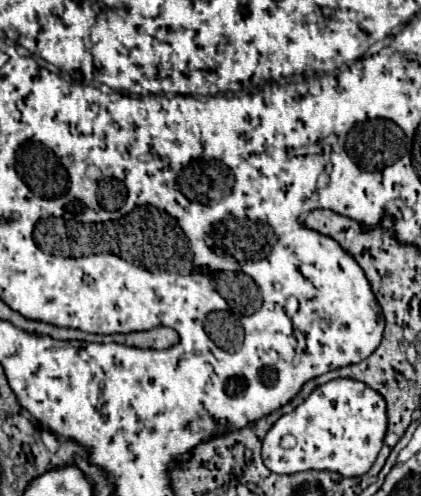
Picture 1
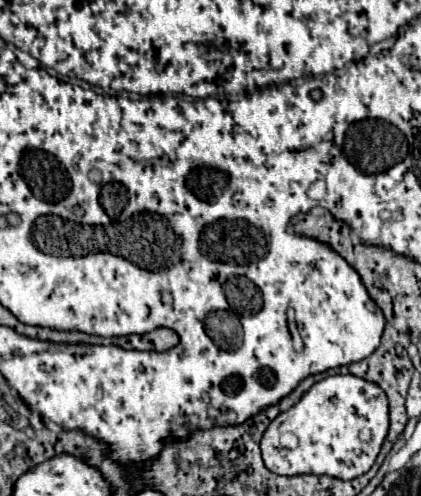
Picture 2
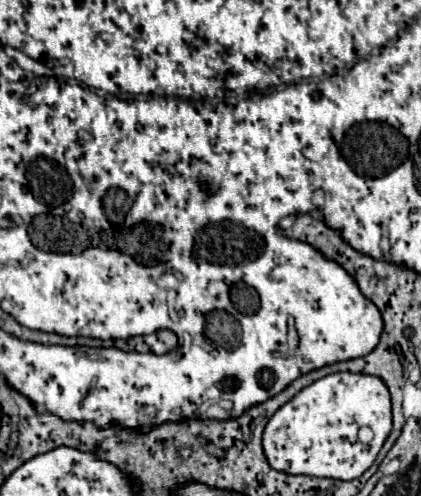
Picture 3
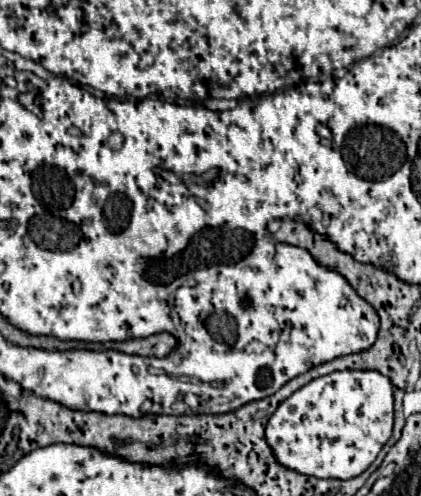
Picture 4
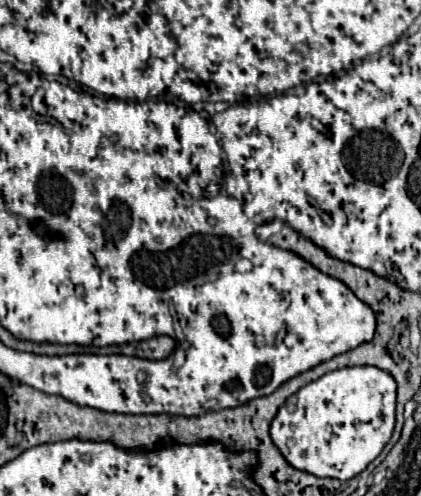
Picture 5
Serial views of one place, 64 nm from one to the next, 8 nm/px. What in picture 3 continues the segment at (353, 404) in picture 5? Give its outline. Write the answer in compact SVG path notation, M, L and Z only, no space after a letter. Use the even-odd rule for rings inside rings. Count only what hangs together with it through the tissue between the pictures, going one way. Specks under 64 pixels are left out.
M332 374L324 376L274 412L266 424L264 452L274 470L286 474L308 474L318 478L354 480L376 460L392 430L388 386L378 376ZM368 426L374 436L368 444L358 440L358 430Z

